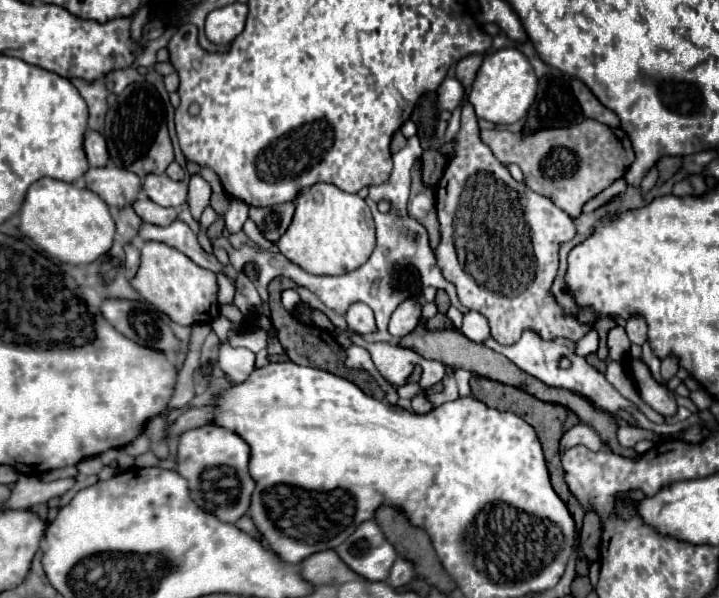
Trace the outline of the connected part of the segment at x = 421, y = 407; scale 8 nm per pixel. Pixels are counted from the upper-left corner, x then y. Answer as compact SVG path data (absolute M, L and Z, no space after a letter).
M415 395L415 397L411 399L411 407L413 407L413 411L415 411L415 413L419 413L419 415L429 413L429 411L433 409L431 401L427 399L427 395Z

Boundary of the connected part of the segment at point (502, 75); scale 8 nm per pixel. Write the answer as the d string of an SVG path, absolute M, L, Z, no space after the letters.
M507 47L483 59L477 77L471 85L469 101L475 107L477 117L491 121L495 125L511 125L521 117L525 117L535 99L535 91L537 91L537 75L529 65L527 57L519 49Z

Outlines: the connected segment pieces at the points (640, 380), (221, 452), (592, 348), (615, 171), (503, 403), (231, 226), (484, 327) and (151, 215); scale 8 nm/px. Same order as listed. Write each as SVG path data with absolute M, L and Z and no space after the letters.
M631 359L631 367L629 367L629 369L631 369L631 375L633 375L635 381L637 381L637 389L639 389L641 399L643 399L649 407L653 407L659 415L663 415L663 417L673 417L673 415L677 413L677 403L675 403L673 393L671 393L667 387L659 385L659 383L651 377L649 369L647 369L639 359Z
M215 423L189 429L179 437L177 471L189 481L191 499L219 521L237 523L249 509L255 479L249 475L251 447L233 431Z
M591 323L591 329L587 331L587 335L583 335L579 341L577 341L577 353L579 355L589 355L589 353L595 353L597 351L597 345L599 345L599 335L595 331L595 325Z
M585 119L583 123L571 127L539 129L529 135L485 129L481 131L481 139L503 165L517 163L521 167L529 189L549 197L571 217L581 213L585 201L601 193L615 179L623 177L635 159L631 141L623 129L613 129L593 119Z
M479 375L471 377L471 391L473 391L473 397L477 401L483 401L485 405L489 405L493 409L499 409L499 411L511 411L511 413L519 415L523 421L527 421L537 431L537 437L541 441L541 447L543 447L543 453L545 453L545 459L547 459L547 469L549 469L549 475L551 475L553 489L567 503L567 507L569 507L569 511L571 511L571 515L573 515L573 519L577 523L577 529L581 529L585 513L583 513L581 503L569 491L569 487L565 483L565 471L563 471L561 453L559 453L559 441L563 437L563 423L567 419L567 409L563 409L561 405L551 405L551 403L545 403L545 401L539 401L539 399L531 397L529 393L523 393L523 389L515 389L515 387L509 387L509 385L503 385L503 383L479 377Z
M231 201L231 207L229 211L225 213L225 223L227 223L227 229L229 233L239 233L243 223L247 221L247 211L249 207L243 203L243 201Z
M469 311L469 313L463 317L461 333L463 333L465 337L469 337L471 341L475 341L475 343L483 343L483 341L489 337L489 323L487 323L487 319L481 317L481 313Z
M139 197L133 203L135 213L145 221L145 223L153 223L153 225L169 225L171 221L177 219L177 211L171 207L161 207L155 205L151 199L147 197Z

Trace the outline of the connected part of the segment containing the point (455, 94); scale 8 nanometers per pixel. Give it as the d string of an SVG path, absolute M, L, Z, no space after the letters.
M447 77L447 79L439 85L437 95L439 95L439 105L441 105L441 109L453 111L453 109L459 105L461 97L463 97L463 87L459 85L457 79Z

